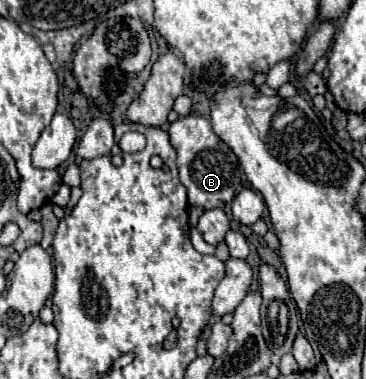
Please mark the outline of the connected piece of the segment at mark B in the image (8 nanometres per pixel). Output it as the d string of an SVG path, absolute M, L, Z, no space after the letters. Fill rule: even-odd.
M199 115L179 117L169 125L171 145L177 151L177 167L181 183L187 187L187 197L191 205L205 209L225 207L233 201L241 189L241 171L235 153L213 133L211 121Z

